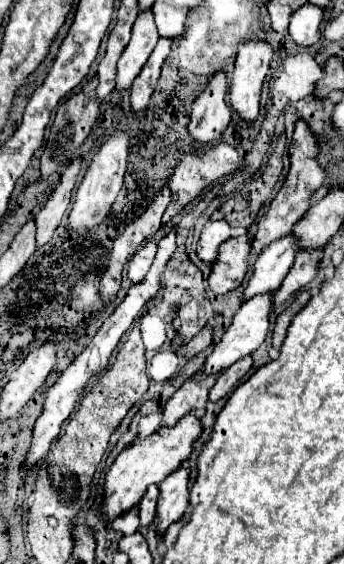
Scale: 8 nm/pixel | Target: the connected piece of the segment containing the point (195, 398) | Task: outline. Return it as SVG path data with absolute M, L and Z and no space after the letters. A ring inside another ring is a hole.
M199 374L199 378L187 380L171 396L171 400L165 404L161 426L175 426L191 410L195 410L197 414L203 414L205 412L205 404L207 404L207 394L211 390L211 384L217 378L219 378L219 374L213 374L213 376L201 376Z

